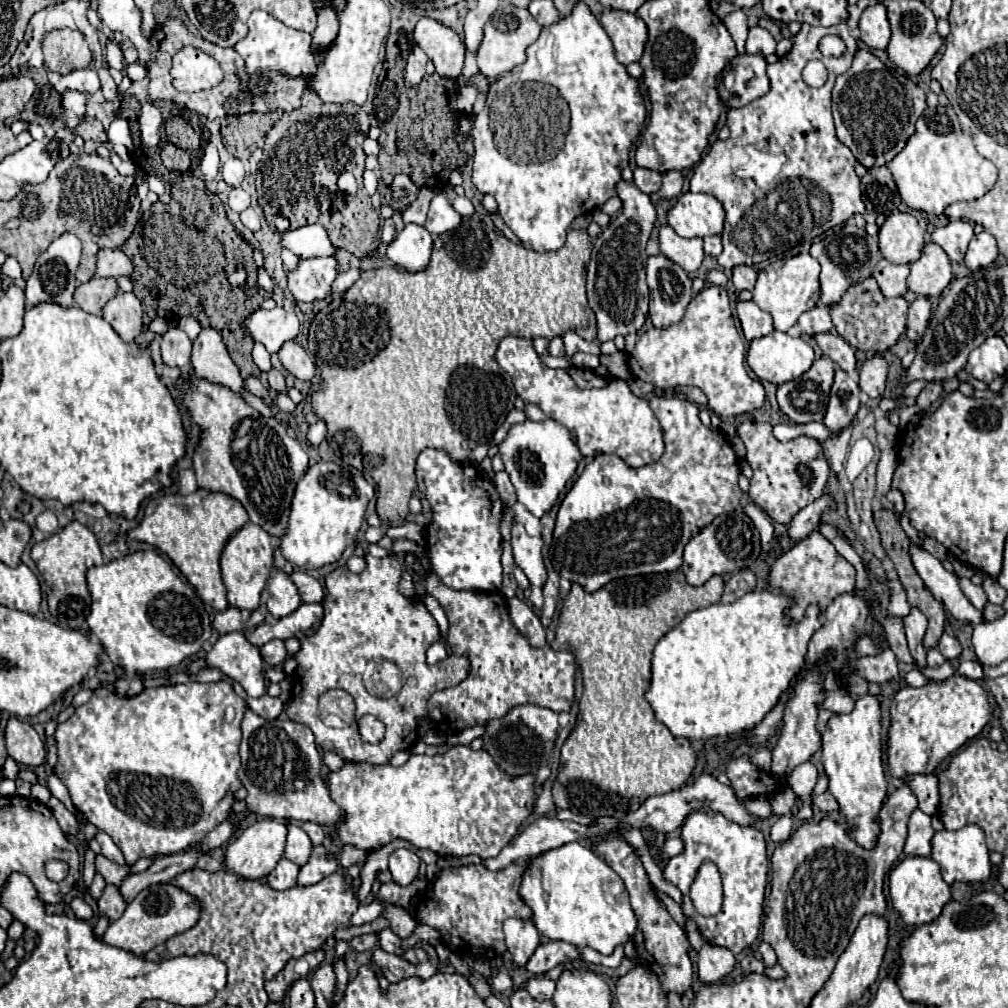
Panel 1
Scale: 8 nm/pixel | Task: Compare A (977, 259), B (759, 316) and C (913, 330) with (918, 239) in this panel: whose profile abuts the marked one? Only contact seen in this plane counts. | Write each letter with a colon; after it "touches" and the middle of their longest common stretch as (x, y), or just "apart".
A: apart
B: apart
C: apart

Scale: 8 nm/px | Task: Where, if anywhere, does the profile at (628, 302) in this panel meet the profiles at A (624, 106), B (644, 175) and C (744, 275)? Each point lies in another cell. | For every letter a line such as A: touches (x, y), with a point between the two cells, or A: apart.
A: touches (616, 188)
B: touches (642, 191)
C: apart

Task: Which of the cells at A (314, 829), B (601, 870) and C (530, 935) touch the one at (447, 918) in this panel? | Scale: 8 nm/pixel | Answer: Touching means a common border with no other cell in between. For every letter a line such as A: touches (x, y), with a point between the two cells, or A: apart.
A: apart
B: touches (520, 894)
C: touches (503, 929)

